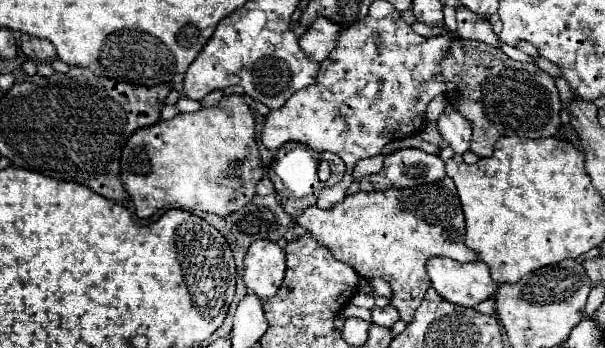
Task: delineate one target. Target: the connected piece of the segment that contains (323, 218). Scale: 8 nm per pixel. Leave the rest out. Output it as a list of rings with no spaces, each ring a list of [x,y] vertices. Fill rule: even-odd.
[[[448,176],[444,180],[412,186],[412,188],[388,188],[380,192],[360,190],[356,194],[346,196],[342,202],[334,204],[328,210],[310,206],[296,218],[296,222],[306,232],[310,232],[320,246],[328,248],[336,260],[350,264],[362,278],[366,280],[384,278],[394,292],[392,306],[400,310],[400,316],[406,324],[410,324],[426,290],[430,288],[430,278],[424,270],[424,264],[430,256],[448,256],[448,258],[456,258],[458,262],[476,260],[476,254],[464,244],[464,214],[462,214],[462,206],[460,206],[454,182]]]

